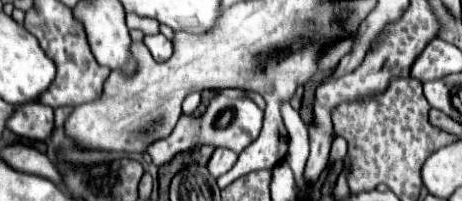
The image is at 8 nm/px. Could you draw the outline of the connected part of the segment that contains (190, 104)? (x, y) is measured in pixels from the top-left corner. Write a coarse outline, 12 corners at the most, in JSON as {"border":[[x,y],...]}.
{"border":[[189,93],[183,101],[183,113],[191,115],[199,103],[201,93]]}

